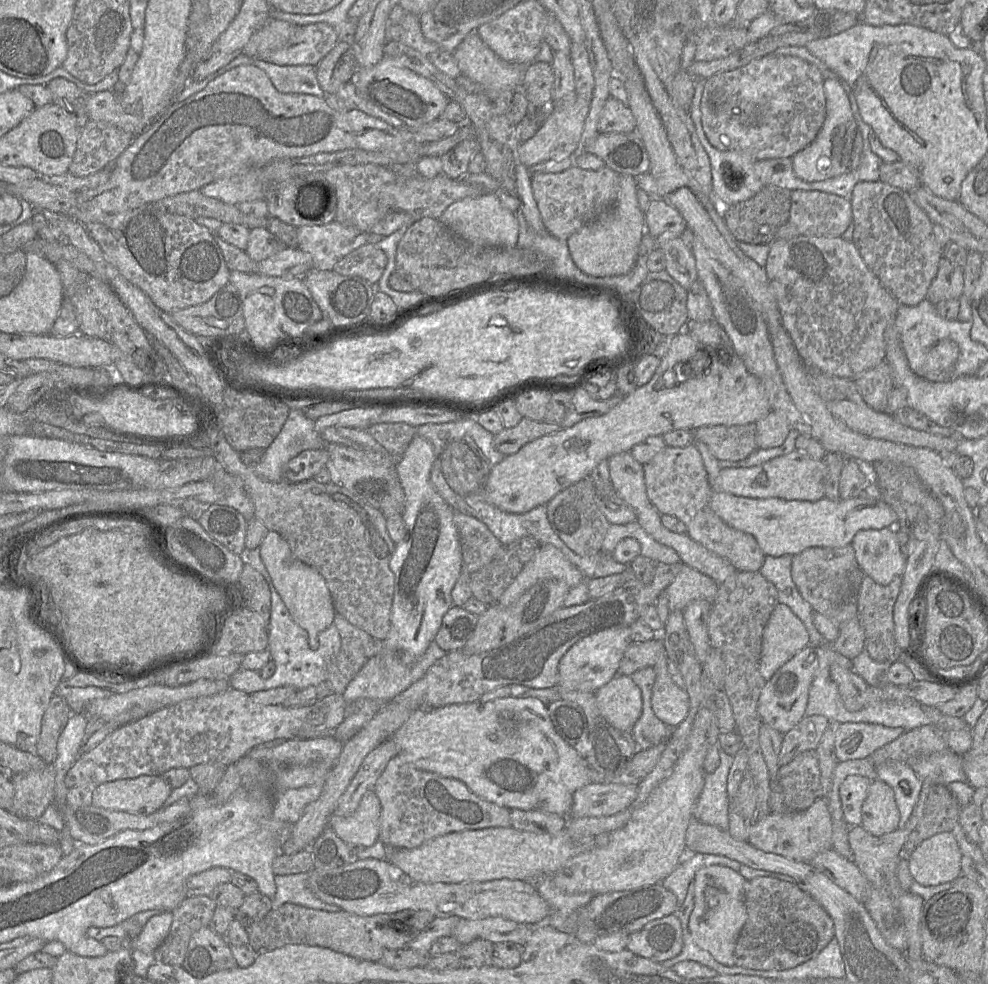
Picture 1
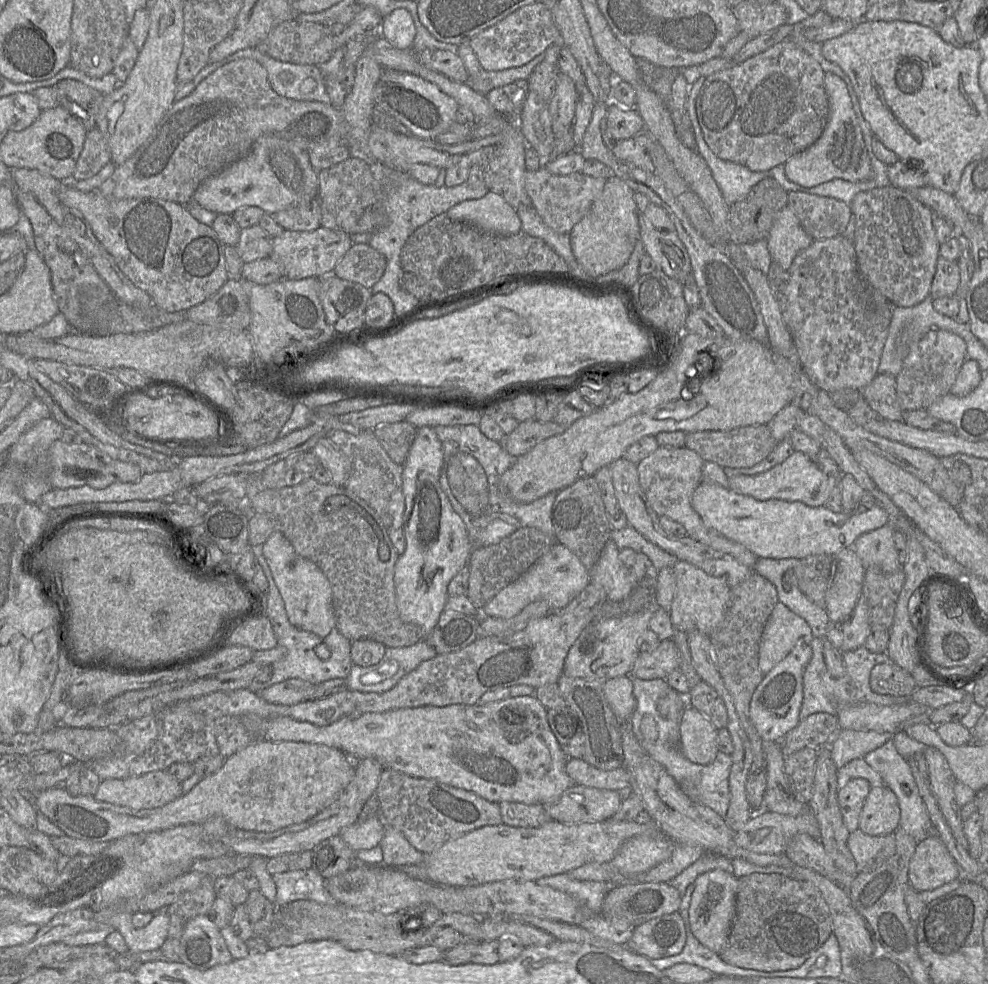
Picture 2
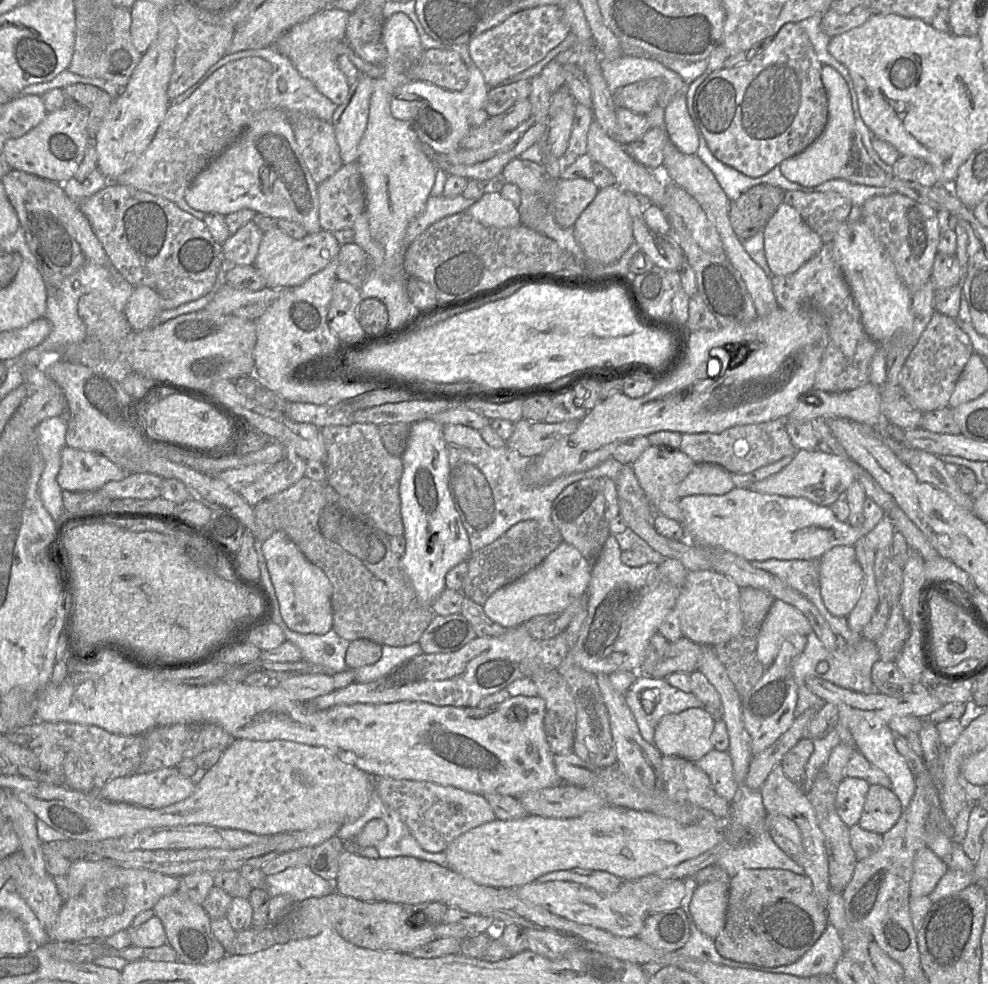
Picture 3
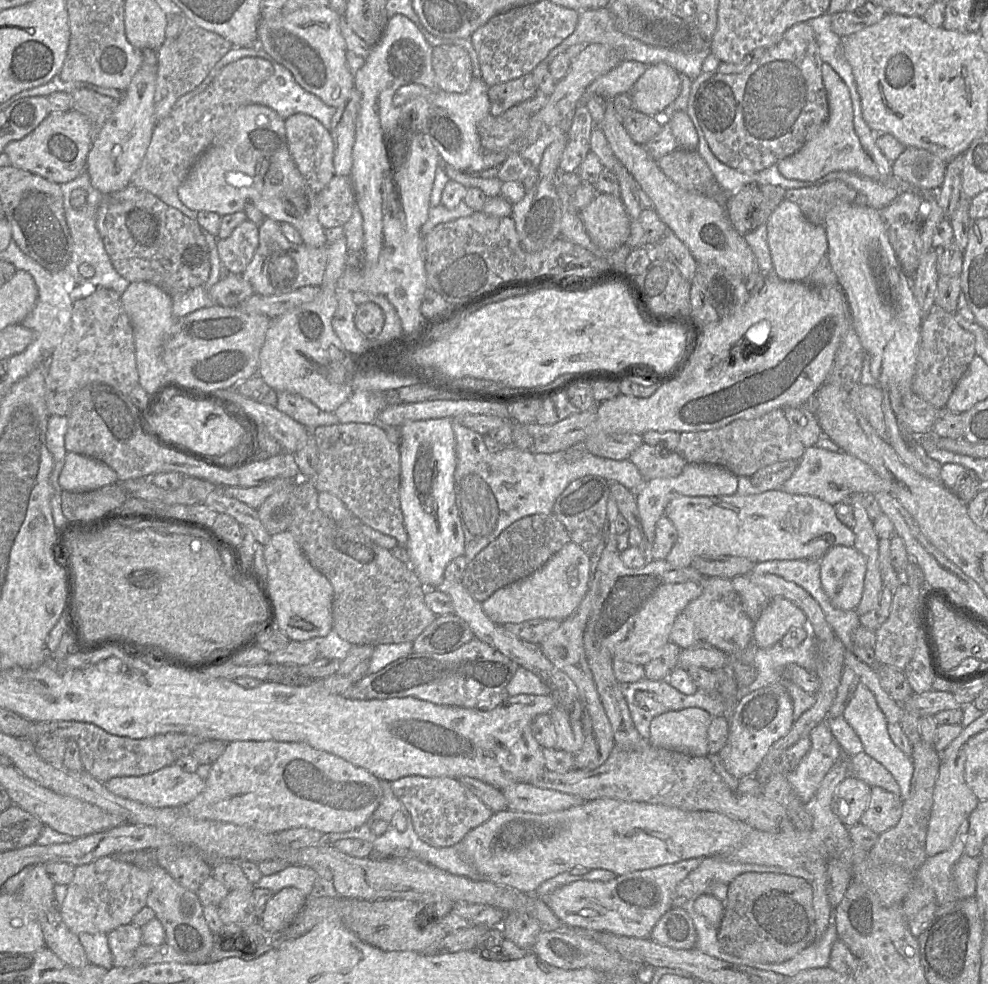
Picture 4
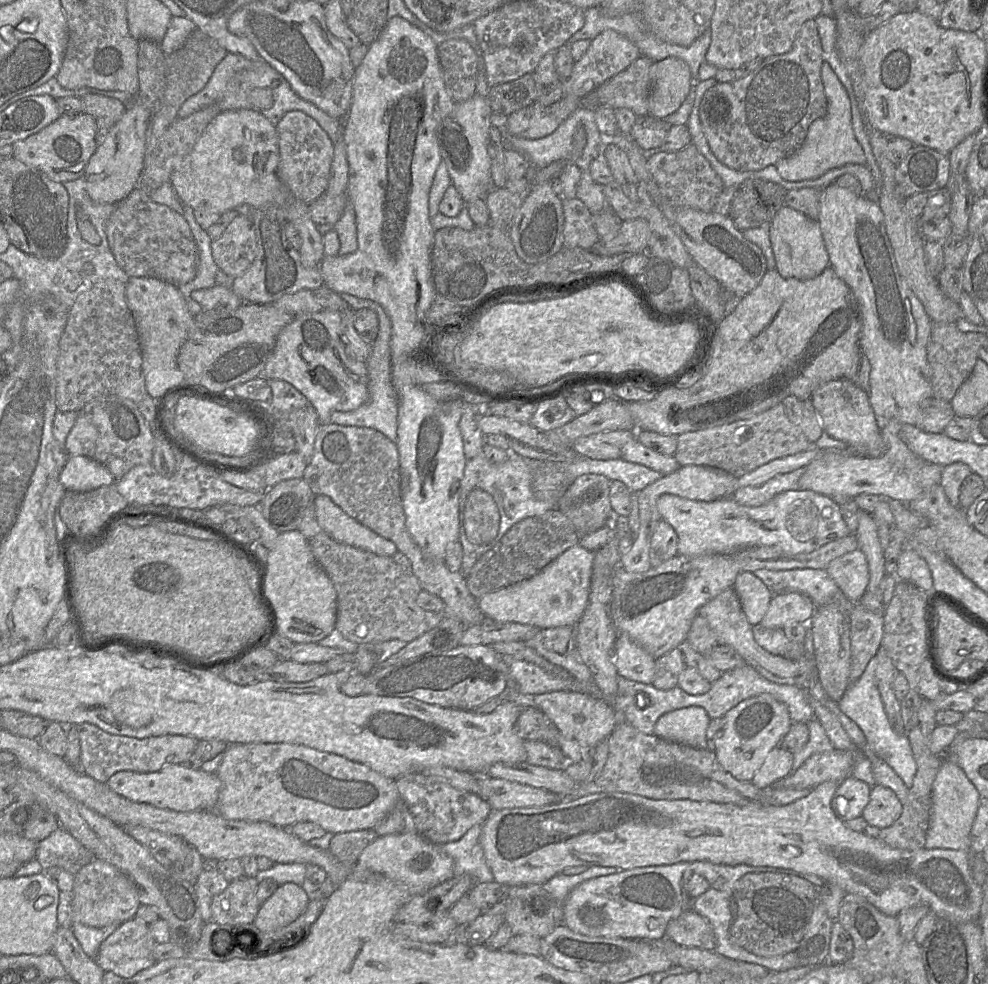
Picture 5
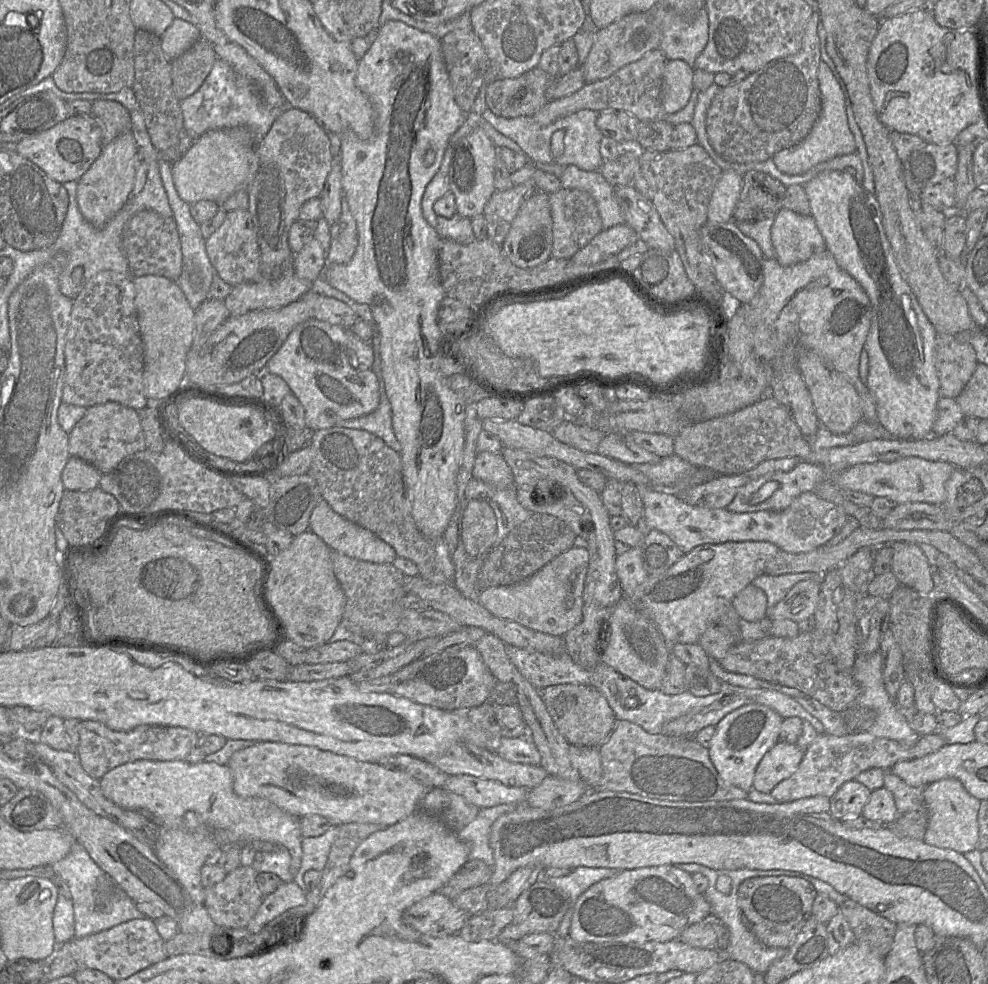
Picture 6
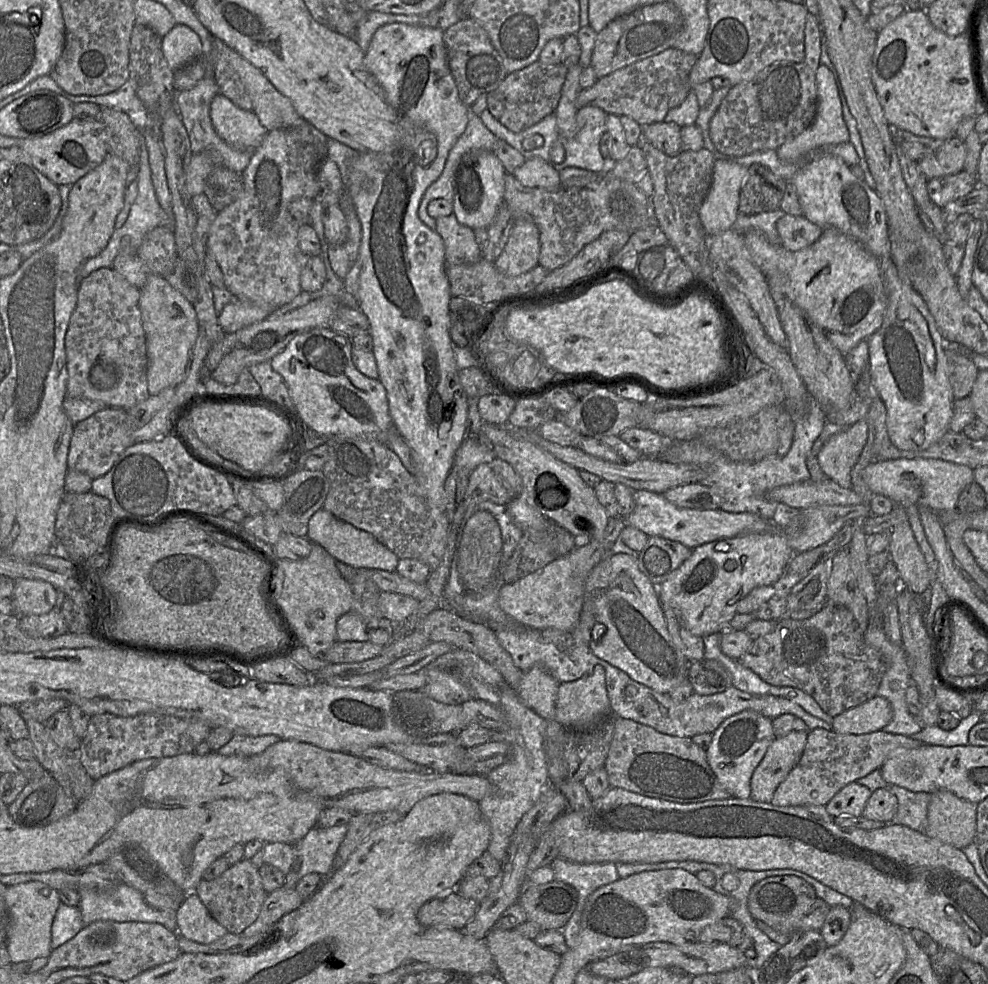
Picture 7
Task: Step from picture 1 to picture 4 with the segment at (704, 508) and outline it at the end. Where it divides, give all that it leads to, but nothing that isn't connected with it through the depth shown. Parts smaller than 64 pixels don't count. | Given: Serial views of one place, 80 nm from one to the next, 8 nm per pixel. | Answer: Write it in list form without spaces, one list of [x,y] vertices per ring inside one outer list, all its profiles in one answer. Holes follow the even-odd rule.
[[[645,443],[633,451],[628,460],[638,468],[646,482],[655,478],[676,477],[687,464],[675,451],[667,452]]]

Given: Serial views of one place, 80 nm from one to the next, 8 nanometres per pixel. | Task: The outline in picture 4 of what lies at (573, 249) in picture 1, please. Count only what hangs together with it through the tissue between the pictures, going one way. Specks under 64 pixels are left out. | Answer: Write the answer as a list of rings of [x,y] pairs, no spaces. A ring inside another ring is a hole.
[[[596,194],[580,212],[580,219],[590,240],[604,251],[626,244],[630,235],[630,219],[620,197]]]

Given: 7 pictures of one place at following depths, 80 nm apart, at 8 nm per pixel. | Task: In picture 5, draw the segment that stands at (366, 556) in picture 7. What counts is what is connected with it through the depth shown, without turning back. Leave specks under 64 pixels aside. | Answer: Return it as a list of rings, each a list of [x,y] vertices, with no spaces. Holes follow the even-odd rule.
[[[315,495],[313,503],[319,526],[334,540],[379,556],[392,557],[397,552],[394,542],[349,516],[328,496]]]

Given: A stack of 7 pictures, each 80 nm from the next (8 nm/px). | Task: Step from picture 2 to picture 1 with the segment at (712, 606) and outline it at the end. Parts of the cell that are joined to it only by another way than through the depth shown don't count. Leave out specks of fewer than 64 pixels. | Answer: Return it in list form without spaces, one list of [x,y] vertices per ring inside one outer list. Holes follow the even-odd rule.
[[[683,564],[675,579],[665,589],[669,600],[669,612],[682,611],[696,600],[713,602],[718,589],[719,584],[713,579]]]

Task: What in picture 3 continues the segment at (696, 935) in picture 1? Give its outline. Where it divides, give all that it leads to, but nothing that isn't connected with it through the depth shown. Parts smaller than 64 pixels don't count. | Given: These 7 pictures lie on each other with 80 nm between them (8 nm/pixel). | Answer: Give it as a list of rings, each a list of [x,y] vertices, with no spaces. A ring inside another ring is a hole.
[[[718,881],[698,884],[690,902],[690,912],[698,929],[715,939],[725,925],[728,884]]]

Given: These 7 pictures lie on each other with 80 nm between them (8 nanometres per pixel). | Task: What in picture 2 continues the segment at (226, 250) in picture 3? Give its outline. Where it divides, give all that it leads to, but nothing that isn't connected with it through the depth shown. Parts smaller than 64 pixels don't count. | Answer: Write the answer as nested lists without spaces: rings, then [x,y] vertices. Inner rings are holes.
[[[254,225],[241,229],[235,249],[244,263],[250,263],[270,256],[272,239],[259,225]]]

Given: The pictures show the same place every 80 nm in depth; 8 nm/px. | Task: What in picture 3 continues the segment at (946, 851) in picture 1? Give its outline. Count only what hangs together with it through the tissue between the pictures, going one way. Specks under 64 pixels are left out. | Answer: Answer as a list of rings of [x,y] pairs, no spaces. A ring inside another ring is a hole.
[[[927,845],[922,847],[916,853],[913,862],[910,897],[928,897],[948,868],[948,865]]]

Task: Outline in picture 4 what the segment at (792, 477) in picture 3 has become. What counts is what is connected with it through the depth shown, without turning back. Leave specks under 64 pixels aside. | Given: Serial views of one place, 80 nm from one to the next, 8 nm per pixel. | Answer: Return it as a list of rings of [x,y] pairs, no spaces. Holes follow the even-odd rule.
[[[816,446],[806,447],[795,471],[783,484],[782,491],[789,494],[809,495],[834,505],[855,493],[891,493],[891,484],[879,476],[868,464],[845,452],[830,452]]]

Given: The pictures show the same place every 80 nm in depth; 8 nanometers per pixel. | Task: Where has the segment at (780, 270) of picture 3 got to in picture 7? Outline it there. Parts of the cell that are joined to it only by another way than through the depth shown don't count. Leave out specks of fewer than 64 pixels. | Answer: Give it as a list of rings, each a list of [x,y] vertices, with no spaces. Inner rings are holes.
[[[786,214],[776,223],[781,245],[792,252],[802,250],[819,239],[823,228],[810,222],[805,216]]]

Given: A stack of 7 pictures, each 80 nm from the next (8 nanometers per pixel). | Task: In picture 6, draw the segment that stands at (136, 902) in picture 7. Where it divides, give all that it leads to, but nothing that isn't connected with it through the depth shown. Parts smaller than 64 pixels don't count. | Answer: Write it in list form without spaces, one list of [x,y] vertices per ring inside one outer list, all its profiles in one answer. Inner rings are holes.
[[[75,842],[69,853],[63,859],[51,864],[50,867],[70,887],[75,919],[74,938],[82,938],[126,921],[145,917],[138,910],[136,902],[113,882],[81,844]],[[100,894],[108,894],[104,907],[98,906]]]

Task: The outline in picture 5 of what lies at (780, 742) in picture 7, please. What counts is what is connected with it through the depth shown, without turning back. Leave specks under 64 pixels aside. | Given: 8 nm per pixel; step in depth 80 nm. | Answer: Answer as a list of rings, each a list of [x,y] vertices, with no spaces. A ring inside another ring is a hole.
[[[780,745],[775,747],[754,775],[752,785],[760,790],[769,789],[791,774],[793,762],[794,754]]]

